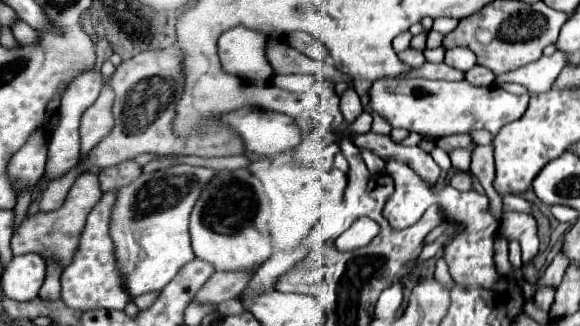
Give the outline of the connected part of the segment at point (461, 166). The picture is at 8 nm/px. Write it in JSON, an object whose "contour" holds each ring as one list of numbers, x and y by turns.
{"contour":[[471,145,469,149,455,149,455,151,449,153,451,163,453,163,453,167,455,167,457,171,467,171,467,167,469,167,469,163,471,163,471,151,473,151,473,147,475,147,475,145]]}

